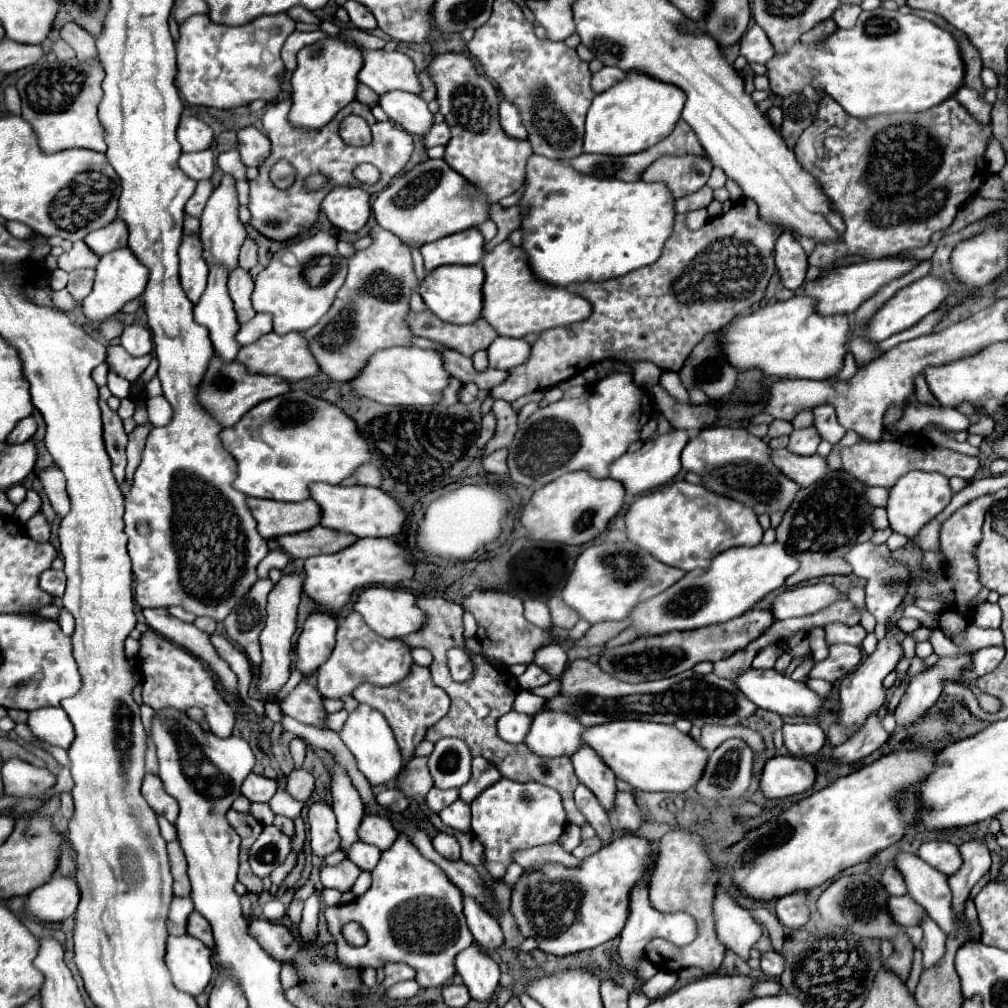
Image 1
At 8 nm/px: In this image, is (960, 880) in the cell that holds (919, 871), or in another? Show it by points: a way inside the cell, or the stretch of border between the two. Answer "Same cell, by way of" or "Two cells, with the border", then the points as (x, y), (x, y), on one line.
Two cells, with the border (947, 876), (947, 883), (949, 884), (949, 889), (951, 889), (952, 893), (952, 908), (954, 914), (958, 918), (963, 917)

